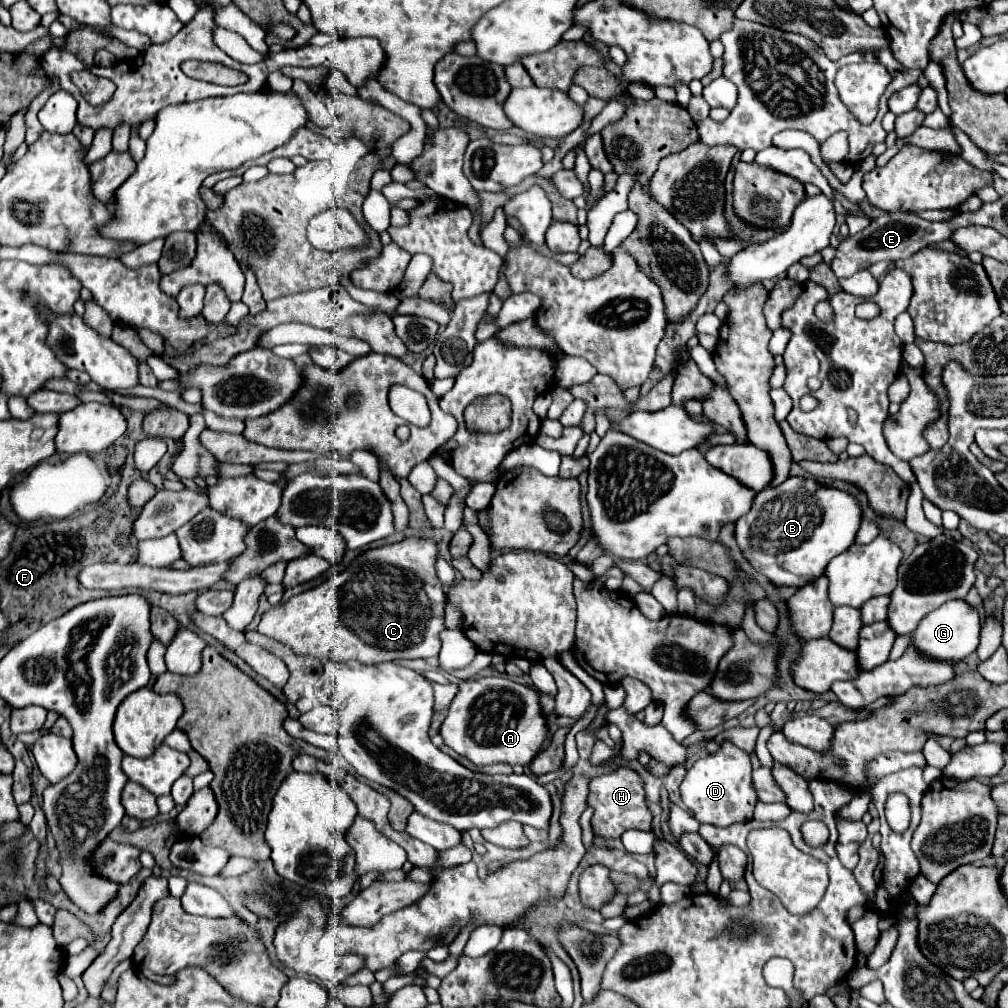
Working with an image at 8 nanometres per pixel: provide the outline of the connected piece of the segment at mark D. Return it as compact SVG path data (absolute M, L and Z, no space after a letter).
M725 740L721 742L715 754L697 760L687 770L681 782L681 798L699 822L721 826L721 828L727 828L737 822L747 822L753 818L755 804L759 802L751 772L753 768L749 762L749 754L737 748L731 740Z

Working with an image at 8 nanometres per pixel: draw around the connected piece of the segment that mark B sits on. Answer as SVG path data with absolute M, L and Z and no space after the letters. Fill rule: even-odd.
M789 476L783 484L775 488L765 488L755 496L749 514L745 514L745 518L739 518L735 522L735 540L743 556L749 560L749 564L759 574L767 576L775 586L801 588L817 580L823 574L829 560L845 552L853 544L859 522L861 522L861 508L851 494L835 488L825 488L817 484L813 478Z

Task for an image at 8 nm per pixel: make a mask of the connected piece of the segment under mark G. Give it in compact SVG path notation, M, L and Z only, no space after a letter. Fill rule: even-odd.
M949 600L921 620L917 630L913 632L911 646L919 654L925 654L927 658L939 658L939 662L959 664L977 650L979 630L981 630L981 622L977 610L963 600Z

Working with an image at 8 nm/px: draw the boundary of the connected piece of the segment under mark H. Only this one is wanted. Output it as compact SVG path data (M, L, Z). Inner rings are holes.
M617 768L611 774L593 778L589 783L588 804L594 809L591 828L595 837L619 838L625 830L651 830L651 812L645 804L641 778L631 768Z

